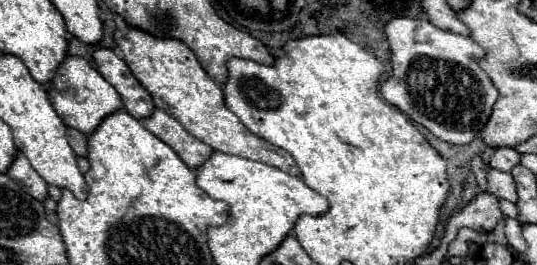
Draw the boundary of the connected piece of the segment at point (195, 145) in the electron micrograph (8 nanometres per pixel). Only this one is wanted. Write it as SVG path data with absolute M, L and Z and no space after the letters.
M154 110L154 114L144 120L144 126L162 142L166 142L190 168L202 166L214 152L212 146L194 138L180 126L178 120L174 120L164 110Z

